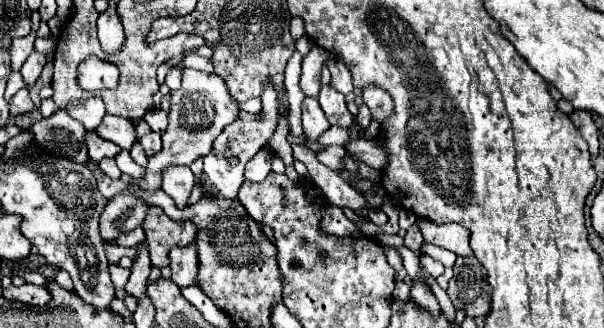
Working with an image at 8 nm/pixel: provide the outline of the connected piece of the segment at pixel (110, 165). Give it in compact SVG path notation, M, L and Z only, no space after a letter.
M104 158L104 160L100 160L100 168L102 168L102 172L104 172L106 176L110 176L110 178L114 178L114 180L118 180L120 174L122 174L112 158Z

